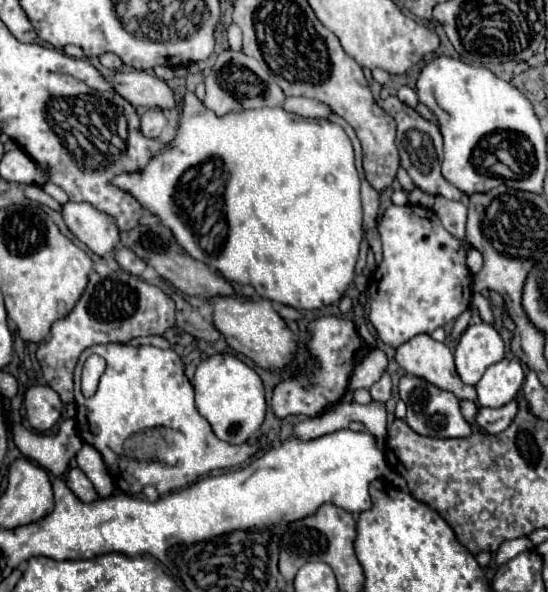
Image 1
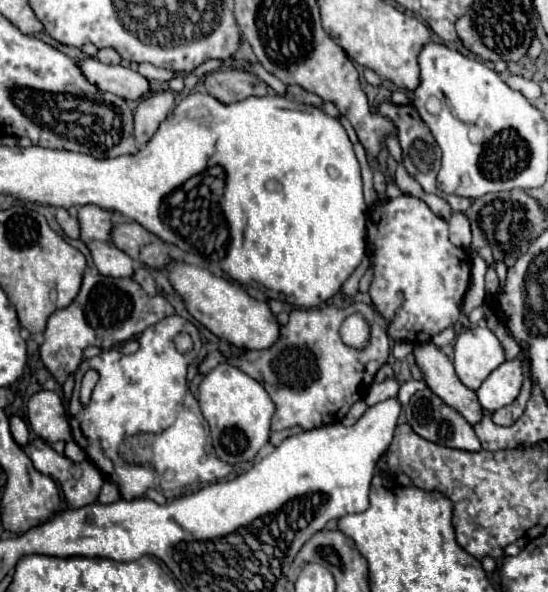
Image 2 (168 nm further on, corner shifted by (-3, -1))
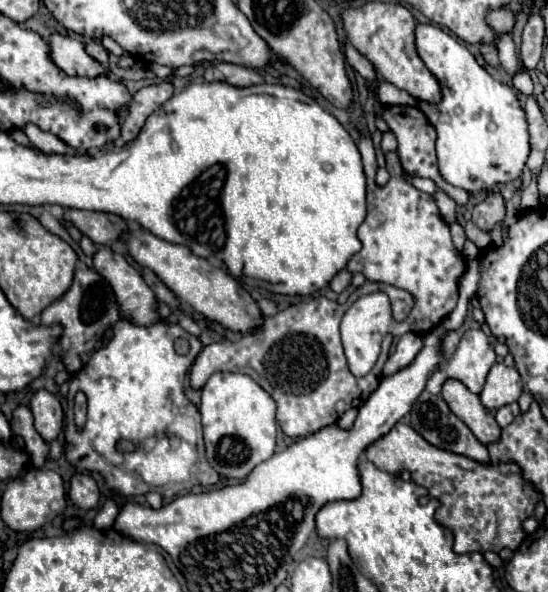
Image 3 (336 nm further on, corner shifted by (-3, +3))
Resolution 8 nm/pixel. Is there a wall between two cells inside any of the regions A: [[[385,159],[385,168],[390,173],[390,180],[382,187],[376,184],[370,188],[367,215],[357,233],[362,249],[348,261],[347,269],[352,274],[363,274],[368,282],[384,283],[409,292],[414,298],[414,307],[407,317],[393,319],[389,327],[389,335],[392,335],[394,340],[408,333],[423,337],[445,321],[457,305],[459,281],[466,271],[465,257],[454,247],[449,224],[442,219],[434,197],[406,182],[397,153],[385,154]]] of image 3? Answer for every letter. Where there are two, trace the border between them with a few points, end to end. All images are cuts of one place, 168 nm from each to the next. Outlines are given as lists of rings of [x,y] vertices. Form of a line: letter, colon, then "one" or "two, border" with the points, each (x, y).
A: one

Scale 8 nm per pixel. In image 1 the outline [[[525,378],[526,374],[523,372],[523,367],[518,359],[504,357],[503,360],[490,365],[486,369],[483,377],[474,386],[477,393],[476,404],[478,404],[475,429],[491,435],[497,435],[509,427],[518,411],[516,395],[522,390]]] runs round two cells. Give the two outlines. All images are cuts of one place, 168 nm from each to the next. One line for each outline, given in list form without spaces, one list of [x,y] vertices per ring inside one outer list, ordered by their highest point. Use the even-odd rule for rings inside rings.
[[[507,359],[490,365],[475,384],[476,404],[480,407],[499,408],[516,398],[522,390],[526,374],[520,360]]]
[[[516,398],[499,408],[478,406],[475,417],[475,429],[491,435],[502,433],[509,427],[517,411],[518,401],[516,401]]]

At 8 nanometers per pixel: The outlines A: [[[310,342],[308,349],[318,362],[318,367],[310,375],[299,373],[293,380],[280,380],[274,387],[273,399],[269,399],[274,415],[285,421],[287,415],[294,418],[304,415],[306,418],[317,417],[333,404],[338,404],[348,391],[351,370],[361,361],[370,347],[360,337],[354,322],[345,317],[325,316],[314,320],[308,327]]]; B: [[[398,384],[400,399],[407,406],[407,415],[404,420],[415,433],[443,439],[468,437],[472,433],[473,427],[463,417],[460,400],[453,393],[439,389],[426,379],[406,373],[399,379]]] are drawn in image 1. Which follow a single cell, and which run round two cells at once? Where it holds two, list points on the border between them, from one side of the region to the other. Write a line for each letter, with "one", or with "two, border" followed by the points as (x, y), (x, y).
A: one
B: one

